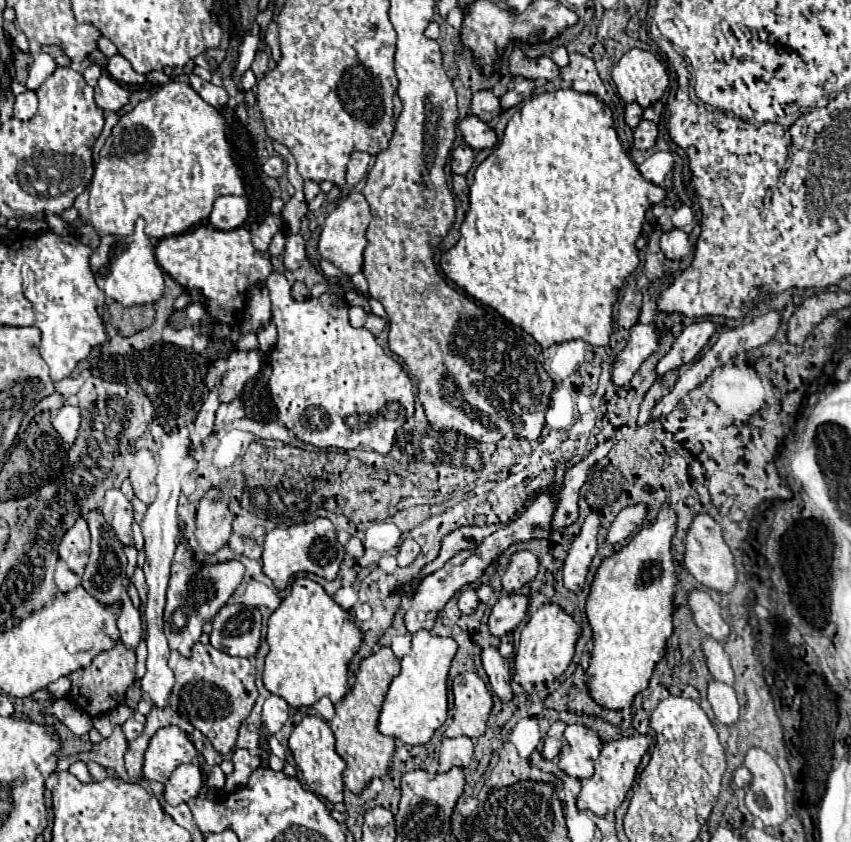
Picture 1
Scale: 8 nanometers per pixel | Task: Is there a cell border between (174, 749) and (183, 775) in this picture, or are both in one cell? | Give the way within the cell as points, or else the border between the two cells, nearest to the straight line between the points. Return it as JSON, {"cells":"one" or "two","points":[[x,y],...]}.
{"cells":"two","points":[[164,784],[170,779],[172,772],[174,772],[174,770],[178,768],[178,766],[181,766],[182,764],[196,762]]}

